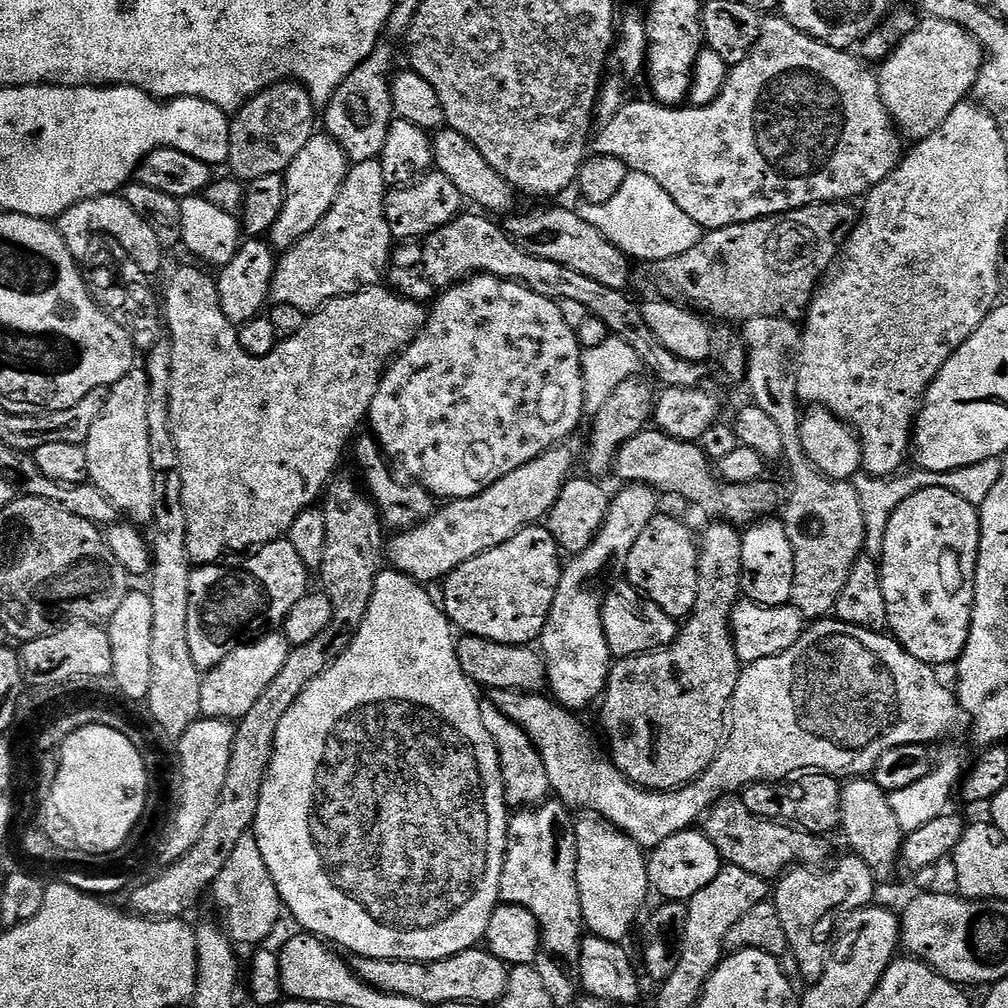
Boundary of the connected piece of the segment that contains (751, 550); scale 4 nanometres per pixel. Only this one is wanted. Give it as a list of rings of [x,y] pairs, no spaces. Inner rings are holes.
[[[761,519],[751,525],[742,536],[740,591],[747,599],[753,600],[756,604],[782,606],[791,601],[793,590],[794,550],[790,546],[790,538],[786,538],[784,533],[783,519]]]

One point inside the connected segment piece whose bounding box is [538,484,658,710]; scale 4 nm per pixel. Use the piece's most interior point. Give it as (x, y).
(577, 658)

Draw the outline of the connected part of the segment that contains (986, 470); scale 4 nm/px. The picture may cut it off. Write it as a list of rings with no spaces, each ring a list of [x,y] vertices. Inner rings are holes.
[[[994,459],[978,462],[974,466],[959,468],[953,472],[925,472],[923,470],[911,470],[912,472],[908,472],[909,470],[904,470],[891,478],[872,476],[863,470],[857,472],[850,483],[852,483],[854,490],[858,494],[858,502],[862,506],[862,518],[866,522],[864,552],[879,554],[884,545],[886,526],[890,522],[894,510],[898,510],[898,506],[902,506],[902,502],[906,502],[906,498],[910,498],[918,490],[923,488],[945,488],[951,492],[966,494],[966,499],[971,504],[977,506],[984,504],[990,494],[990,490],[994,490],[994,482],[998,482],[1000,466],[1001,461]]]

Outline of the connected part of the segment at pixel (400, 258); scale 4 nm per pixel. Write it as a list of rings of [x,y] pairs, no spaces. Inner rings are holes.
[[[461,211],[446,226],[422,240],[409,240],[393,247],[386,273],[387,287],[407,300],[432,302],[447,288],[453,288],[472,276],[497,276],[503,280],[513,280],[534,290],[534,294],[542,294],[542,298],[557,302],[566,298],[586,306],[588,315],[606,322],[609,333],[615,339],[626,342],[626,346],[638,354],[646,372],[648,368],[647,375],[657,385],[660,383],[664,388],[699,388],[705,383],[704,379],[708,376],[705,365],[670,354],[670,350],[654,338],[654,330],[646,326],[643,307],[639,303],[636,305],[627,296],[627,291],[602,286],[602,282],[594,282],[594,278],[586,278],[586,274],[578,274],[578,270],[570,270],[570,266],[558,266],[558,262],[550,262],[550,258],[538,258],[522,250],[522,246],[508,236],[505,228],[492,221],[495,219],[491,215],[471,211]]]

